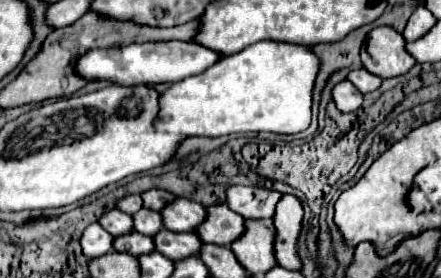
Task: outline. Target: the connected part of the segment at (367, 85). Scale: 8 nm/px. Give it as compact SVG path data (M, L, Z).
M360 68L360 70L350 70L346 78L348 78L362 94L368 94L368 92L376 90L376 88L380 86L380 82L382 82L382 78L370 74L370 72L364 70L364 68Z

